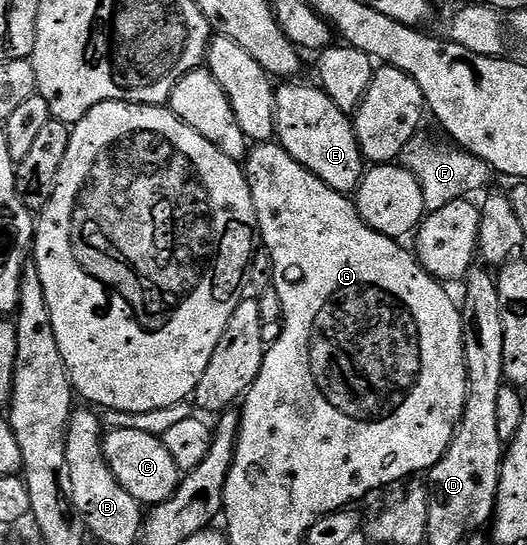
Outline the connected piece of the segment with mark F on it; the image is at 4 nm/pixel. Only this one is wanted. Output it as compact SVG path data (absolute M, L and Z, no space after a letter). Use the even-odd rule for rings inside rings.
M418 133L404 146L399 160L400 166L416 176L424 195L426 212L443 209L451 201L466 198L485 188L495 177L491 167L481 158L475 158L460 148L443 145L426 133Z

